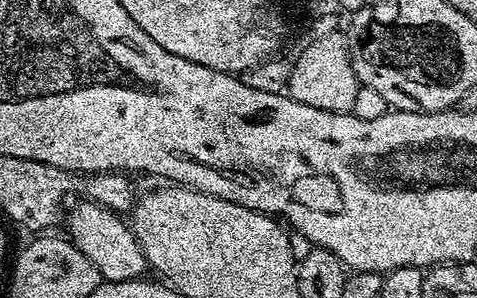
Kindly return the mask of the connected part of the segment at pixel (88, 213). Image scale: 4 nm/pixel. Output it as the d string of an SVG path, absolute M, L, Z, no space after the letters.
M81 199L74 206L69 206L64 217L64 225L70 228L69 240L74 246L100 271L103 281L136 281L147 272L146 256L140 251L140 243L136 235L130 230L129 224L122 221L117 212L107 209L105 205L89 199Z

